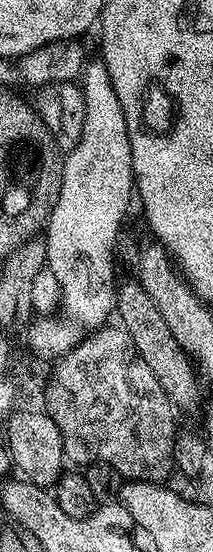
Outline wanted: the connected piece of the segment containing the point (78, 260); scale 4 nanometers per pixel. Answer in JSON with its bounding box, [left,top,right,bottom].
[45,58,135,326]

